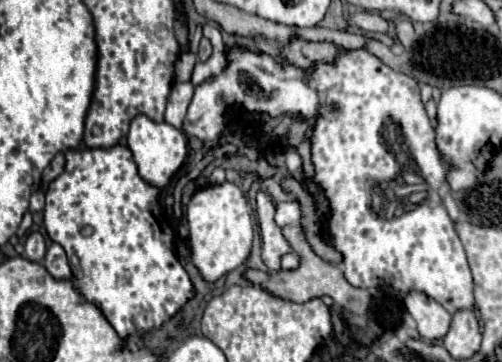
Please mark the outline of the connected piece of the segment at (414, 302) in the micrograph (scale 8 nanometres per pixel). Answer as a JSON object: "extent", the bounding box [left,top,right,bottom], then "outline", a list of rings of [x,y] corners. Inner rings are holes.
{"extent":[404,292,452,340],"outline":[[[410,292],[404,298],[404,306],[408,314],[416,320],[418,332],[424,340],[442,340],[446,336],[446,330],[450,330],[452,314],[426,294]]]}

